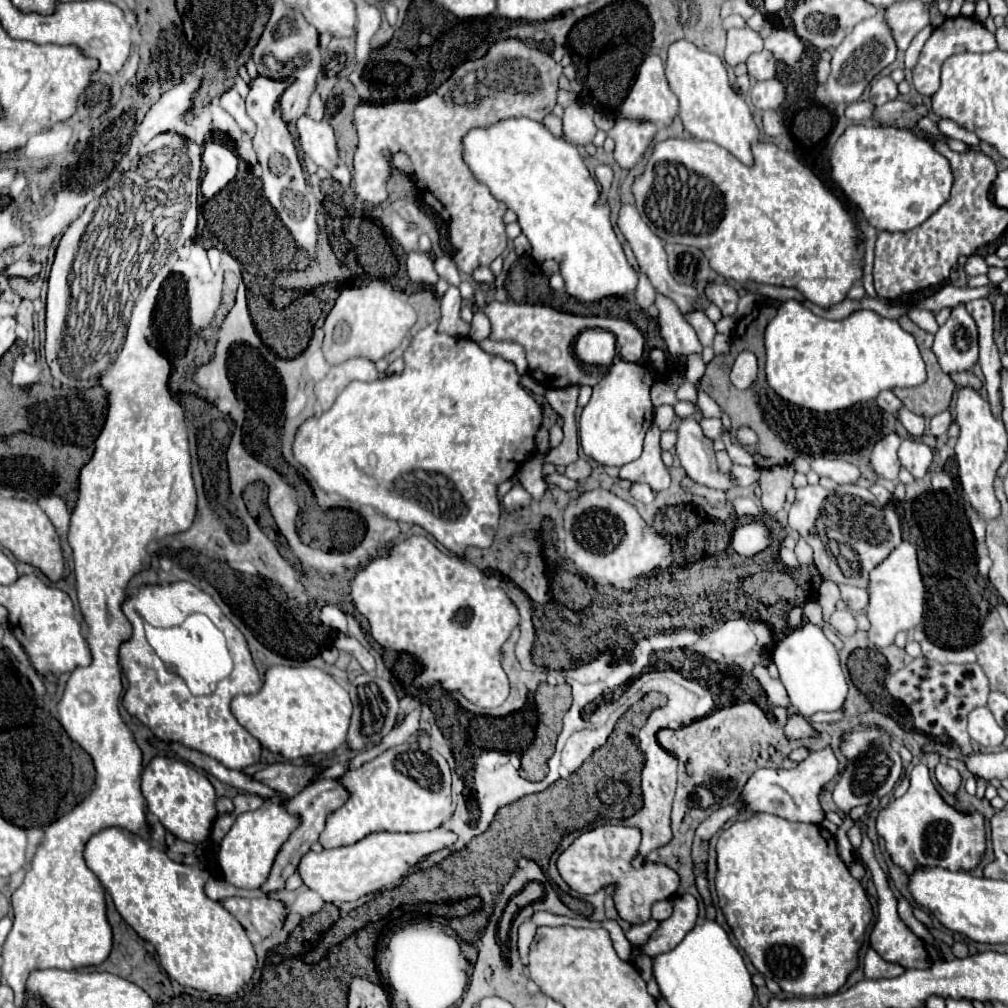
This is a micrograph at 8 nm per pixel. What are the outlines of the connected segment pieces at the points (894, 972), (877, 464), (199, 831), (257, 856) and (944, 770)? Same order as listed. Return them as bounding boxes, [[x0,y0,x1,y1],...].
[[864,949,906,979],[870,433,900,479],[142,755,216,845],[218,801,298,889],[936,761,962,793]]

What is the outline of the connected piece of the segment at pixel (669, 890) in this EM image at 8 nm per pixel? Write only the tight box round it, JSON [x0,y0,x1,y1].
[556,825,680,923]

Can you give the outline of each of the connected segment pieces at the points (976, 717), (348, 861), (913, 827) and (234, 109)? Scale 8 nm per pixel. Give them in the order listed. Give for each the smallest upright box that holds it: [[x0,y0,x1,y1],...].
[[968,707,1006,747],[298,827,456,903],[876,763,986,875],[218,87,254,137]]

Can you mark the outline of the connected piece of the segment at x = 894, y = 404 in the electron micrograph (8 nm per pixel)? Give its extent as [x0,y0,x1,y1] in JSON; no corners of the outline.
[876,391,902,415]

